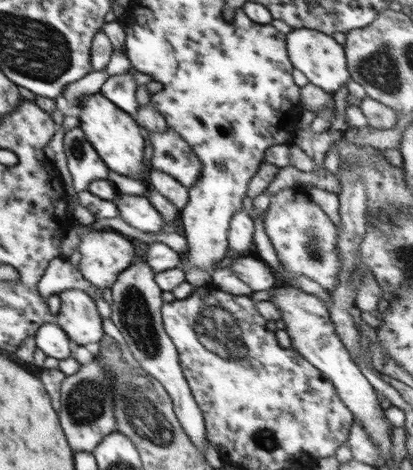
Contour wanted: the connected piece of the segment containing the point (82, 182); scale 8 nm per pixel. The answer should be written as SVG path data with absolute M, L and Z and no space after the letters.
M73 128L65 133L64 146L67 166L73 180L73 188L78 194L88 191L94 180L105 180L109 168L87 141L81 128Z

